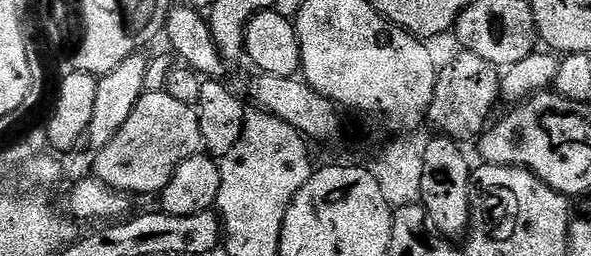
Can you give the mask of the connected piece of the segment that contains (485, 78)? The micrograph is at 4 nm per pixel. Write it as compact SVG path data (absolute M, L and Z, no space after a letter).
M463 51L447 68L444 66L440 70L433 89L433 101L427 110L426 126L431 126L432 132L446 135L448 139L478 140L492 118L495 102L500 102L500 99L500 68L489 65L489 61L477 57L477 53Z

